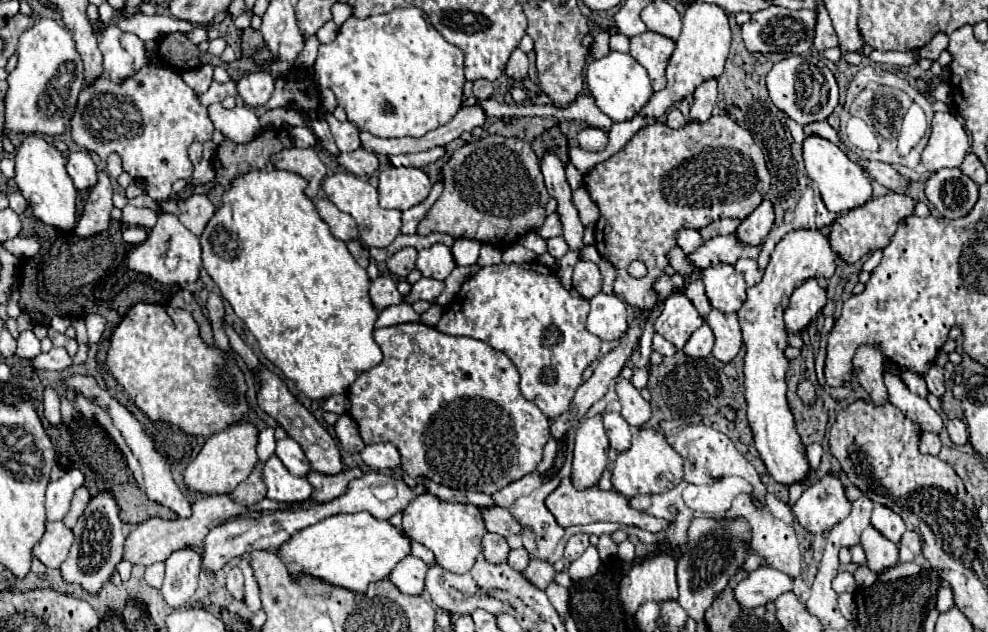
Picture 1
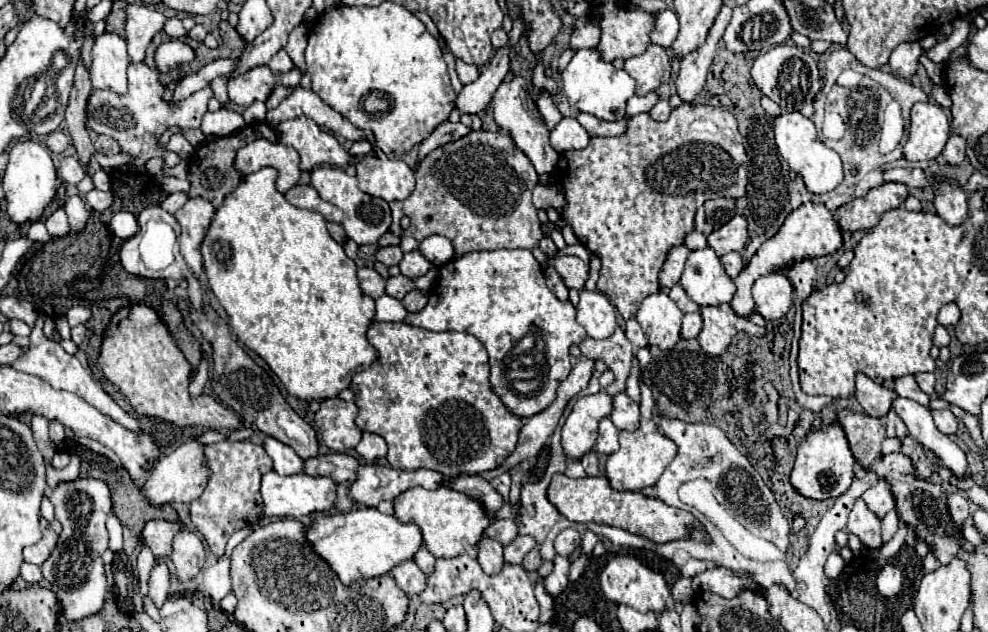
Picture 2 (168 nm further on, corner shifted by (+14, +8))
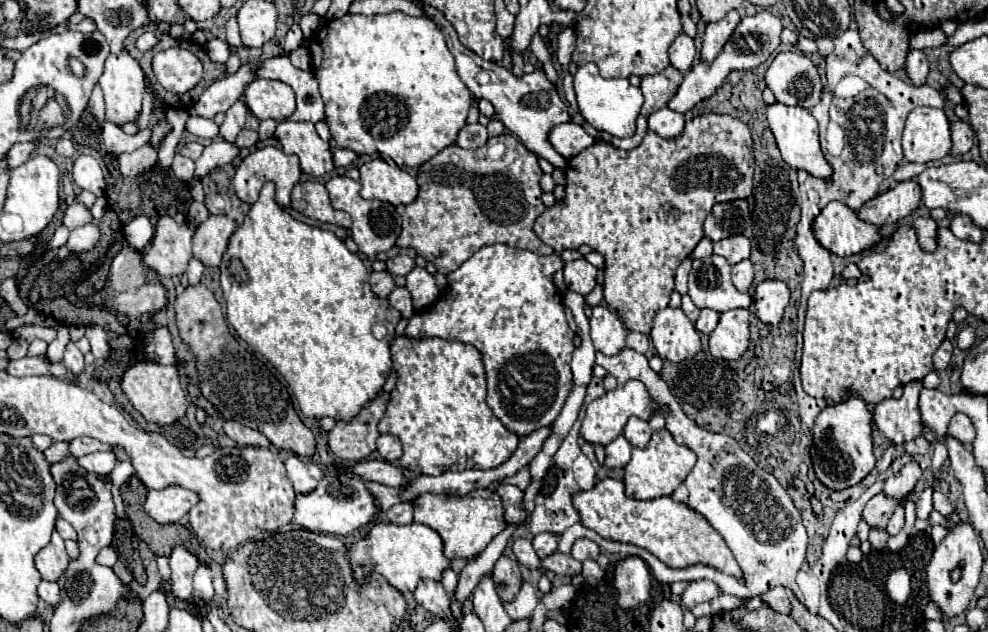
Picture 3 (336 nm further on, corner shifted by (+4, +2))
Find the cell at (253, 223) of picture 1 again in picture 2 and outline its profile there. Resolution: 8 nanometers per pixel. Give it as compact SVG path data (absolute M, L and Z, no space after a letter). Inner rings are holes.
M262 168L246 178L242 178L240 186L224 200L222 208L216 210L216 216L206 232L206 238L202 242L202 256L204 256L204 268L206 268L206 276L210 282L212 292L216 294L216 298L220 300L220 304L224 306L226 314L228 314L228 324L232 326L232 330L236 332L238 340L252 352L256 352L270 368L272 372L280 378L280 382L284 384L284 388L288 390L290 396L296 396L298 400L328 400L328 398L336 398L342 390L350 388L352 384L352 376L356 374L356 370L360 368L368 368L376 362L378 352L370 346L370 342L366 340L366 332L374 320L376 308L374 308L374 298L366 298L358 286L358 278L356 278L356 264L354 260L350 260L344 254L344 248L328 234L326 230L326 220L322 216L318 216L316 212L310 210L302 210L296 208L292 204L286 202L286 198L276 190L274 180L276 180L278 172L274 172L274 168Z

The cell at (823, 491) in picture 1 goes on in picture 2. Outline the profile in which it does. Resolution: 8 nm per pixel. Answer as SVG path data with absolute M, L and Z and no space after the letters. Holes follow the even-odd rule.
M830 424L826 428L810 428L798 446L796 464L790 476L792 486L806 498L836 498L846 492L854 480L854 454L850 450L846 432L840 424Z

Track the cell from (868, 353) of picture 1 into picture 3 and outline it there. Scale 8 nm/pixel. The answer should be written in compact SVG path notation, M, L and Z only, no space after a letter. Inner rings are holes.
M910 382L902 398L886 398L874 406L874 424L894 444L906 444L922 432L918 410L920 390L922 382Z

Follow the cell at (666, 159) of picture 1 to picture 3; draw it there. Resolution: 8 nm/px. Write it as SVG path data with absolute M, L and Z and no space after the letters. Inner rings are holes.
M700 114L686 122L678 138L662 138L648 128L642 144L634 150L626 152L606 142L596 142L570 158L566 166L566 200L544 210L534 224L534 232L558 254L576 250L582 244L600 252L606 260L604 300L622 316L628 330L648 334L656 312L670 302L678 264L704 238L704 218L716 202L748 198L752 194L752 174L754 154L748 126L740 118L726 114Z

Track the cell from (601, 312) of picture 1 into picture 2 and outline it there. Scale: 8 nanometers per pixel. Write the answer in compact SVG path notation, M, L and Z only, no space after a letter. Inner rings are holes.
M580 290L578 322L584 326L586 334L594 340L608 338L616 328L616 308L602 292Z

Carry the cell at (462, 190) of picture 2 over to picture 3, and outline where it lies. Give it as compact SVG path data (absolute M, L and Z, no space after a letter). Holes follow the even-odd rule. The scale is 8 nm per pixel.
M502 134L498 138L492 138L476 150L464 150L452 144L420 166L418 198L408 206L396 208L398 214L402 216L402 234L398 236L396 246L414 248L428 262L434 262L438 272L442 274L450 274L452 270L460 268L476 250L490 244L506 244L510 248L530 250L534 254L548 256L554 250L544 242L540 242L540 238L534 232L534 222L544 212L544 204L540 200L542 198L540 178L542 170L538 166L536 154L526 150L524 144L518 142L518 138L514 138L512 134ZM494 142L504 144L502 156L490 156L490 146Z

